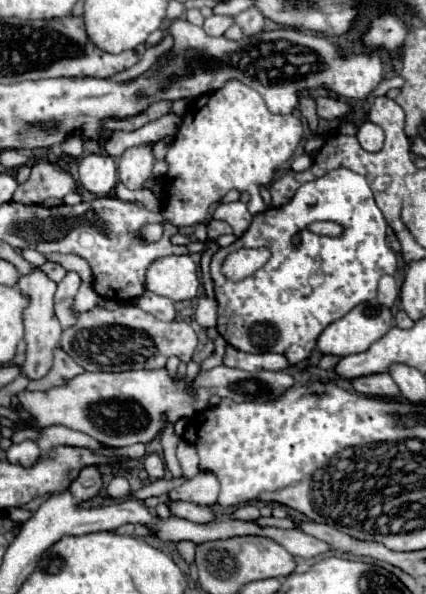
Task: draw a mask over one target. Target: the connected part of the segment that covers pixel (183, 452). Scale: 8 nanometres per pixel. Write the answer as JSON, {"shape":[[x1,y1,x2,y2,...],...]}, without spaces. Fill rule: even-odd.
{"shape":[[181,440,177,446,177,460,183,468,185,478,193,478,199,472,199,458,197,458,197,450,193,444]]}

